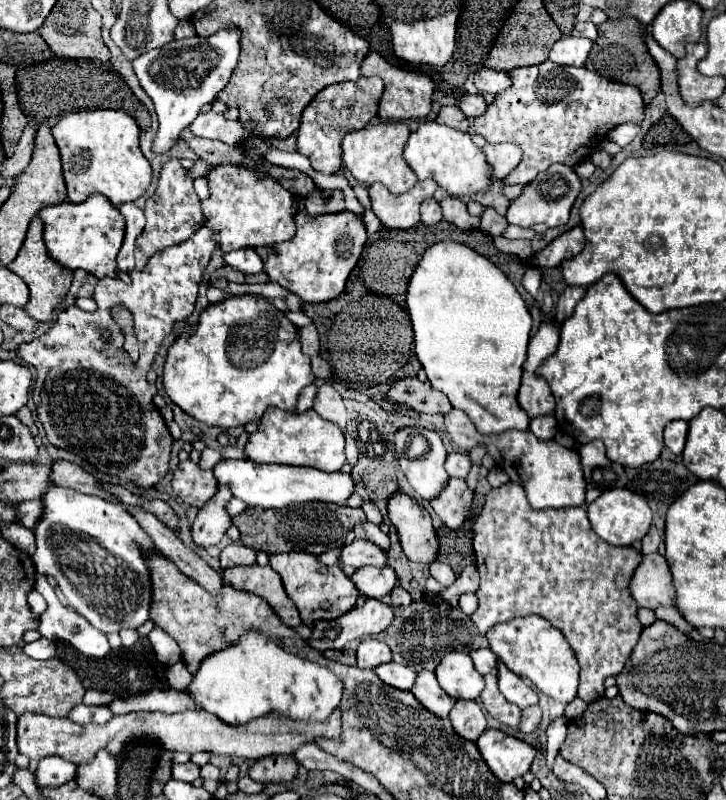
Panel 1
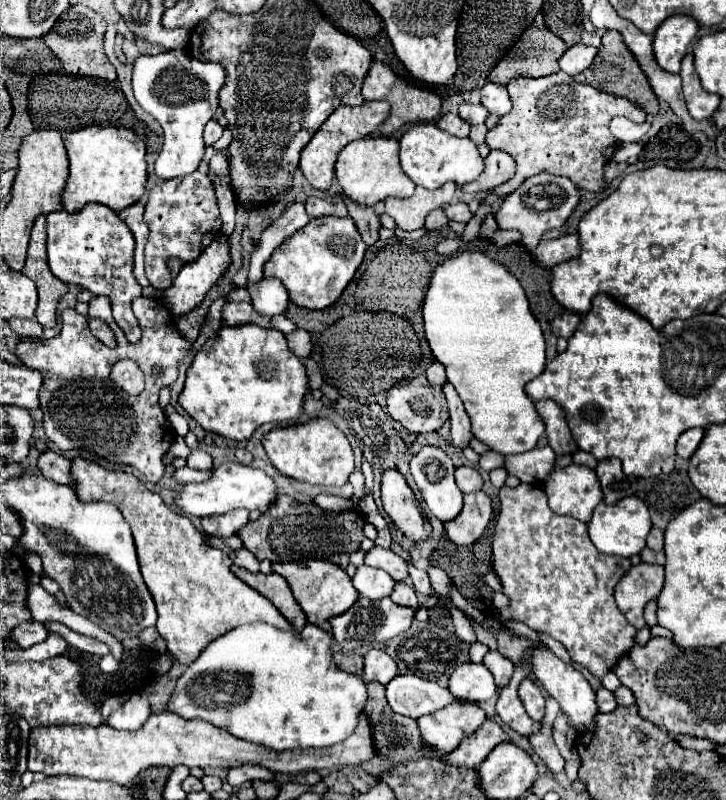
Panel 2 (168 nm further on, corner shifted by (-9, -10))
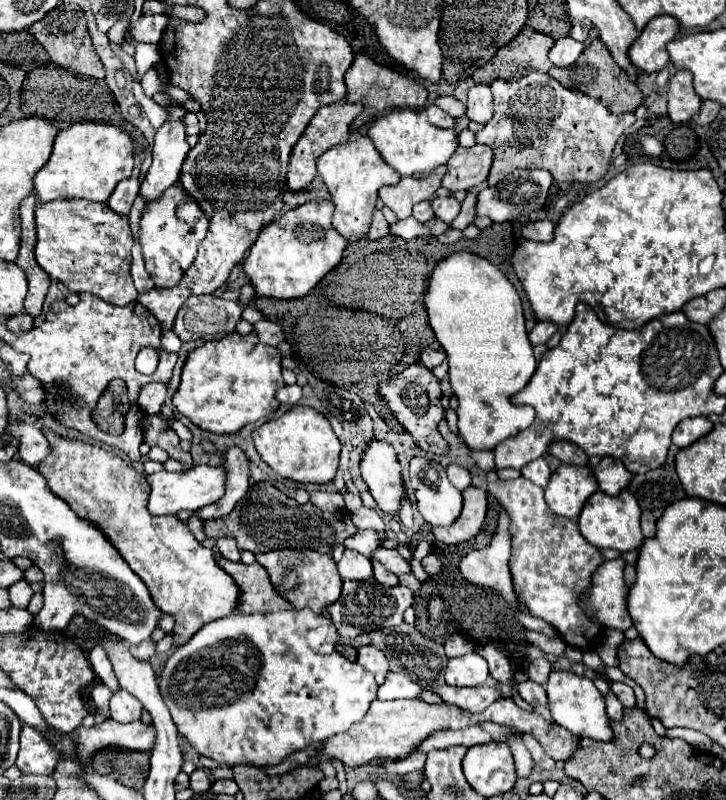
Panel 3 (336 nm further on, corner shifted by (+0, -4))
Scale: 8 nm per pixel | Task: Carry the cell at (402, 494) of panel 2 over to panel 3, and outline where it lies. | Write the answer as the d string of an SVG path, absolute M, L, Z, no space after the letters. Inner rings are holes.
M373 439L361 455L361 477L369 487L375 503L389 515L397 515L403 499L401 465L393 447Z

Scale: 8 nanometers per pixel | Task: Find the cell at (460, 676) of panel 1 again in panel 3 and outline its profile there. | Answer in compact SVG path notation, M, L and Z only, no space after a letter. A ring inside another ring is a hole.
M467 653L455 659L449 659L445 667L445 681L455 687L475 687L483 685L489 677L485 659L479 653Z

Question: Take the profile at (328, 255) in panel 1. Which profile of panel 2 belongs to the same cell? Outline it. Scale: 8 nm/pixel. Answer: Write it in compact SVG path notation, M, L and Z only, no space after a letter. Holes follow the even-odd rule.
M318 217L282 241L282 245L264 263L264 275L278 277L284 283L290 301L298 307L326 309L344 293L360 267L364 253L366 243L350 217Z

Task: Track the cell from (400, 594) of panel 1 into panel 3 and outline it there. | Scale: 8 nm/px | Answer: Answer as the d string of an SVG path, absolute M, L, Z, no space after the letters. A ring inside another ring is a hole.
M373 559L373 575L375 575L375 579L377 579L381 585L385 585L385 587L393 587L393 585L399 583L399 577L393 575L391 571L387 571L377 559Z

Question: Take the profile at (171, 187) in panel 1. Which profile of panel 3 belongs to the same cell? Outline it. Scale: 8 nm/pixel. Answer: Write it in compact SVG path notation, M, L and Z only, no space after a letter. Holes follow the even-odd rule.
M179 183L169 187L169 191L165 191L165 195L157 199L157 203L149 203L149 207L143 209L139 243L143 249L145 269L149 271L149 277L157 287L173 287L177 281L181 281L185 269L193 263L197 247L205 233L207 219L203 211L199 211L197 203L193 203L193 199L185 195L185 191L181 191Z

